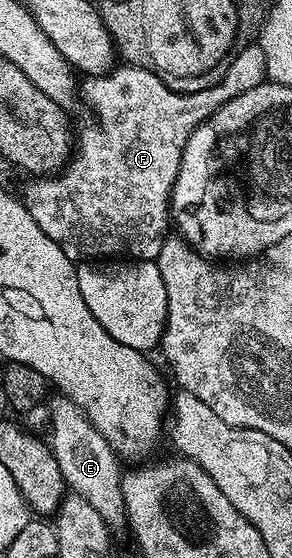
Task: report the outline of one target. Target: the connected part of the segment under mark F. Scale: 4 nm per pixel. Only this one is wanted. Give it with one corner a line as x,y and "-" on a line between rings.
257,43
246,49
238,48
220,81
194,93
177,93
174,89
168,89
165,82
160,81
156,73
148,68
121,68
125,69
117,67
104,75
94,76
85,85
85,97
97,112
101,130
87,134
82,141
80,138
75,152
59,175
45,175
34,180
37,182
30,187
29,194
23,197
35,223
39,223
41,230
74,259
156,261
167,237
165,228
171,225
169,194
173,192
173,184
179,175
181,152
185,149
187,139
223,103
266,80
265,56

